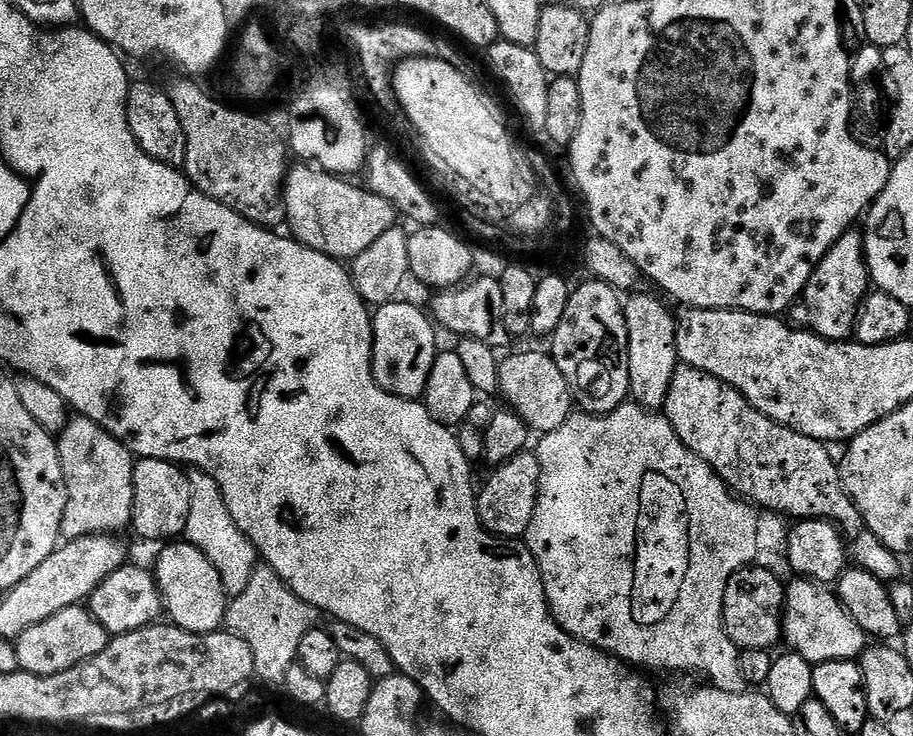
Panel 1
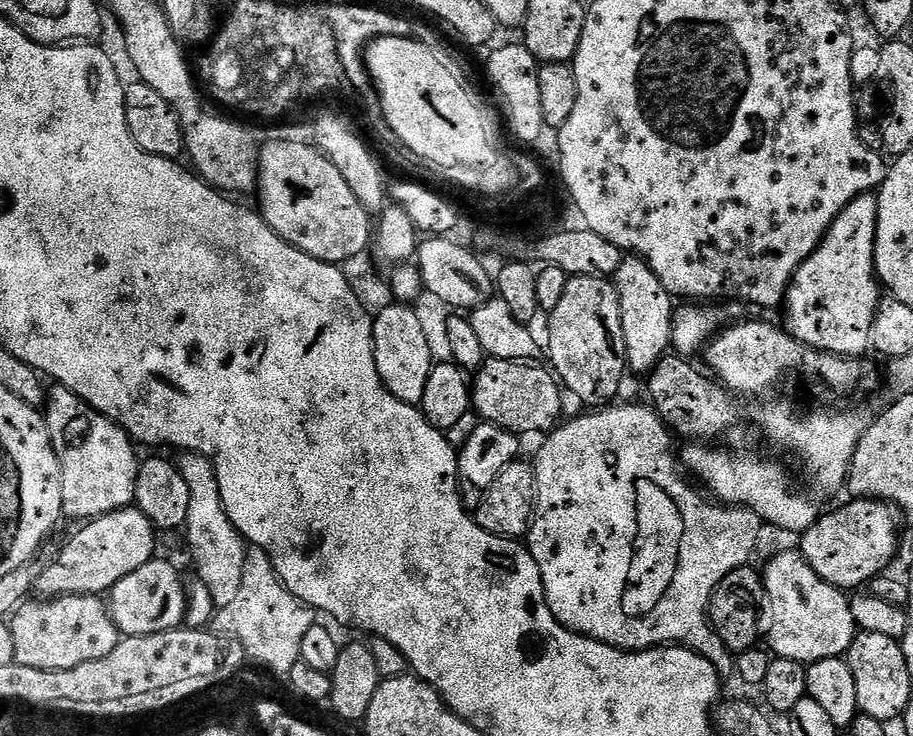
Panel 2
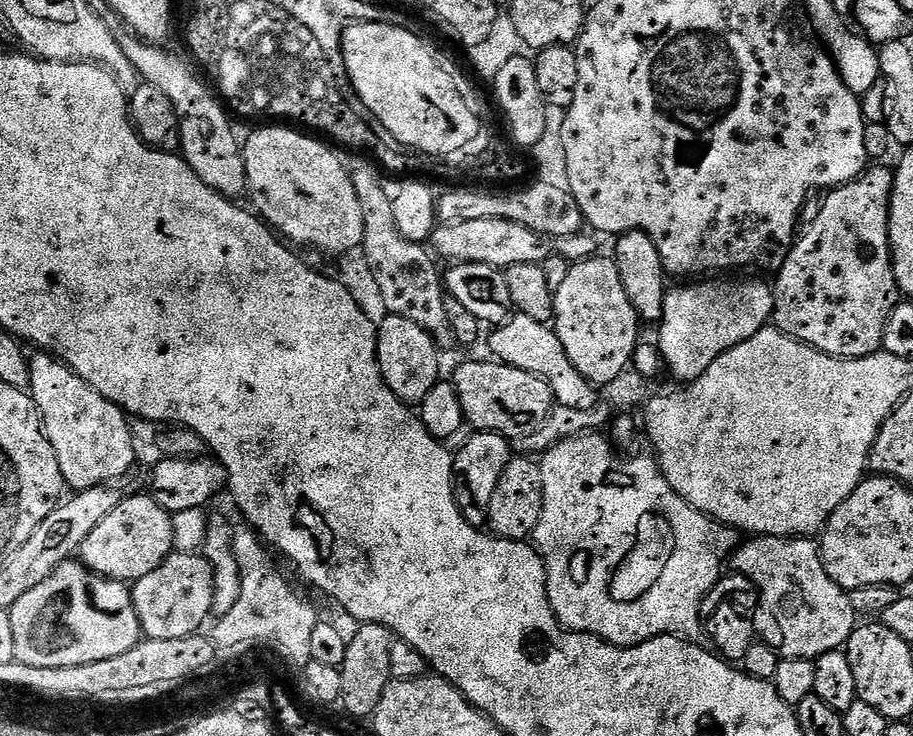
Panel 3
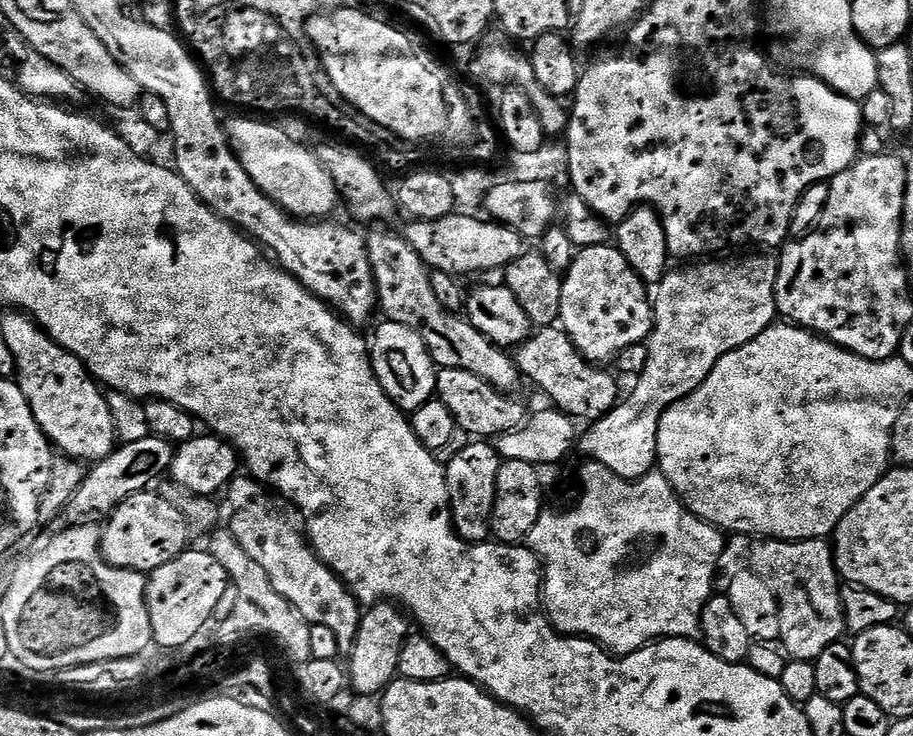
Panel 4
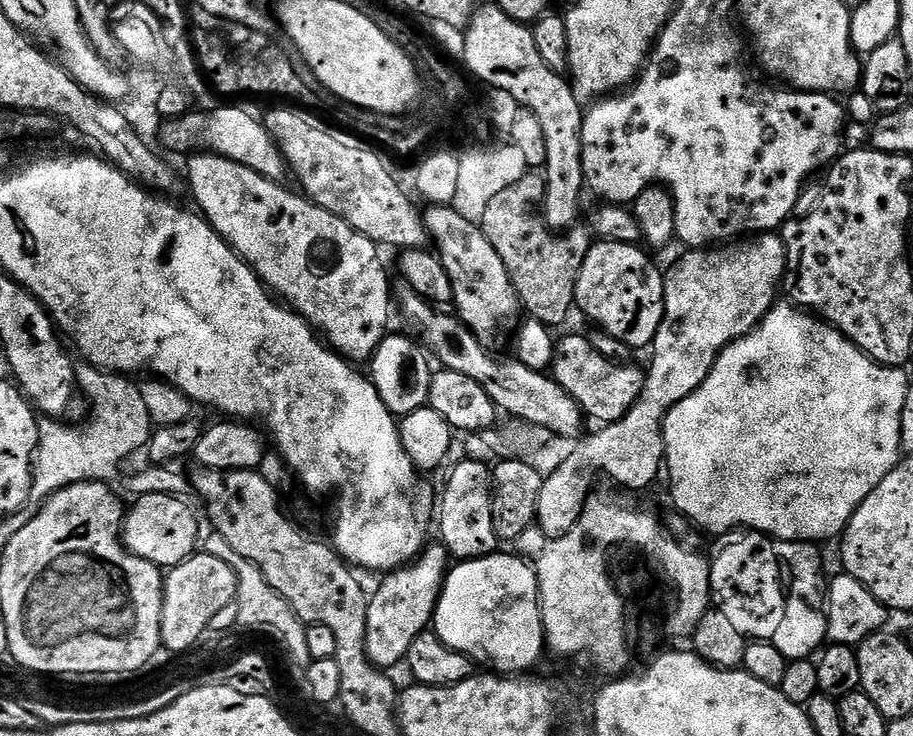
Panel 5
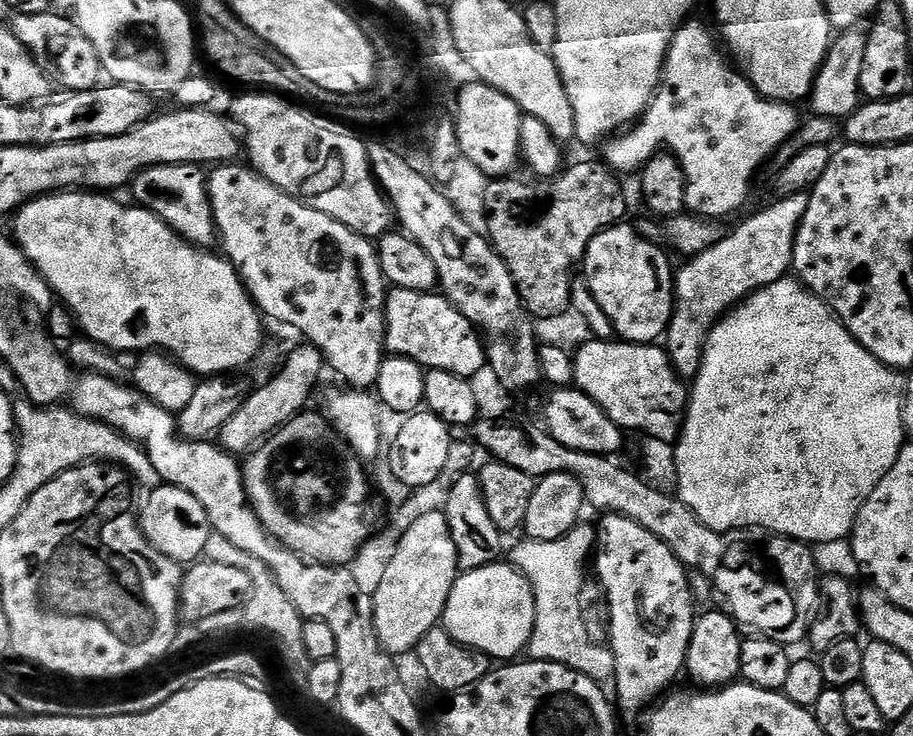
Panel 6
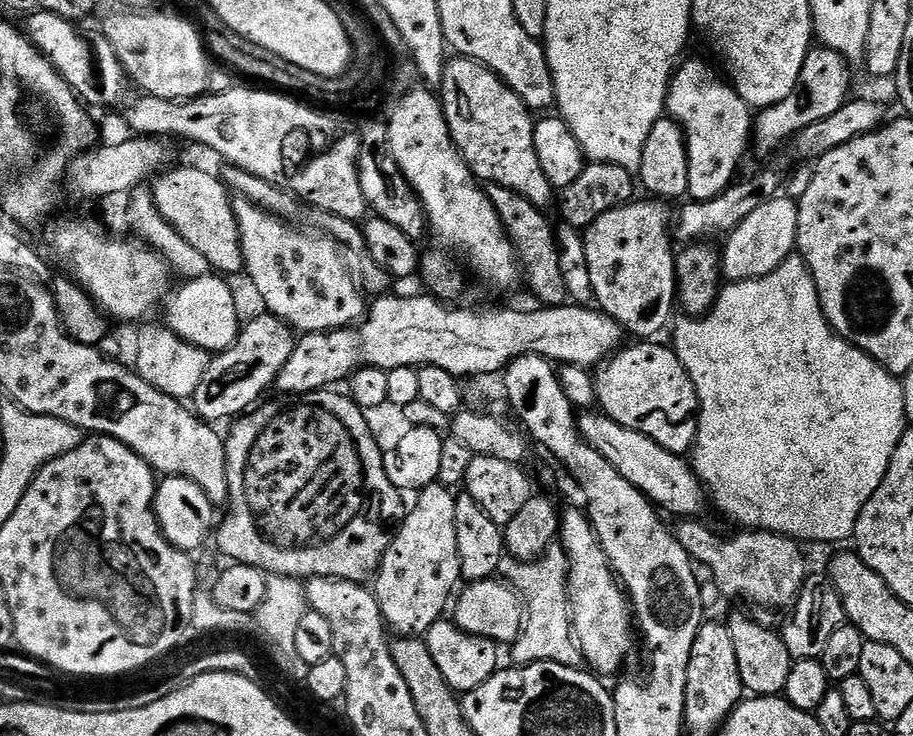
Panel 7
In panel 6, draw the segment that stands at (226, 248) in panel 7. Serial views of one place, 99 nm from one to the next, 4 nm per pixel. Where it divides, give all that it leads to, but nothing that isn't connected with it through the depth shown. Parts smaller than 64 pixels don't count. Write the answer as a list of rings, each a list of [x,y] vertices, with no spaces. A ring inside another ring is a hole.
[[[159,164],[144,168],[132,180],[130,191],[133,196],[131,199],[137,205],[158,214],[162,222],[171,226],[188,243],[205,250],[211,249],[212,243],[217,243],[216,219],[208,197],[208,181],[201,165]]]

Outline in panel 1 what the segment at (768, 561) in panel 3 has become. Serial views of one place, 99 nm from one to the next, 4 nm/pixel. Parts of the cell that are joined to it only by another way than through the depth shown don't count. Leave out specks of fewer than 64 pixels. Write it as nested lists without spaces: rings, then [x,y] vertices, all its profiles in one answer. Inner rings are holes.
[[[803,578],[793,579],[793,584],[787,585],[784,594],[784,615],[782,617],[782,636],[787,647],[791,651],[798,653],[802,658],[806,658],[809,664],[815,666],[822,662],[834,662],[835,660],[856,660],[865,648],[869,647],[869,637],[854,622],[854,618],[842,606],[839,596],[835,591],[829,590],[823,584],[817,584],[815,580],[805,580]]]

